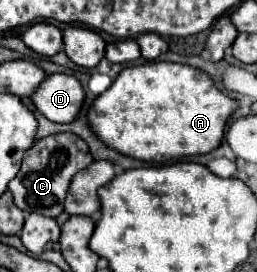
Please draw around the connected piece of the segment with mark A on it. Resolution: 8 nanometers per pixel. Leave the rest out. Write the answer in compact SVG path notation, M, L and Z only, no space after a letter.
M146 62L124 68L114 84L94 100L88 112L88 120L94 134L102 138L110 148L138 160L166 162L180 156L196 156L216 150L222 144L224 126L236 108L238 102L224 94L212 76L204 70L174 62Z

